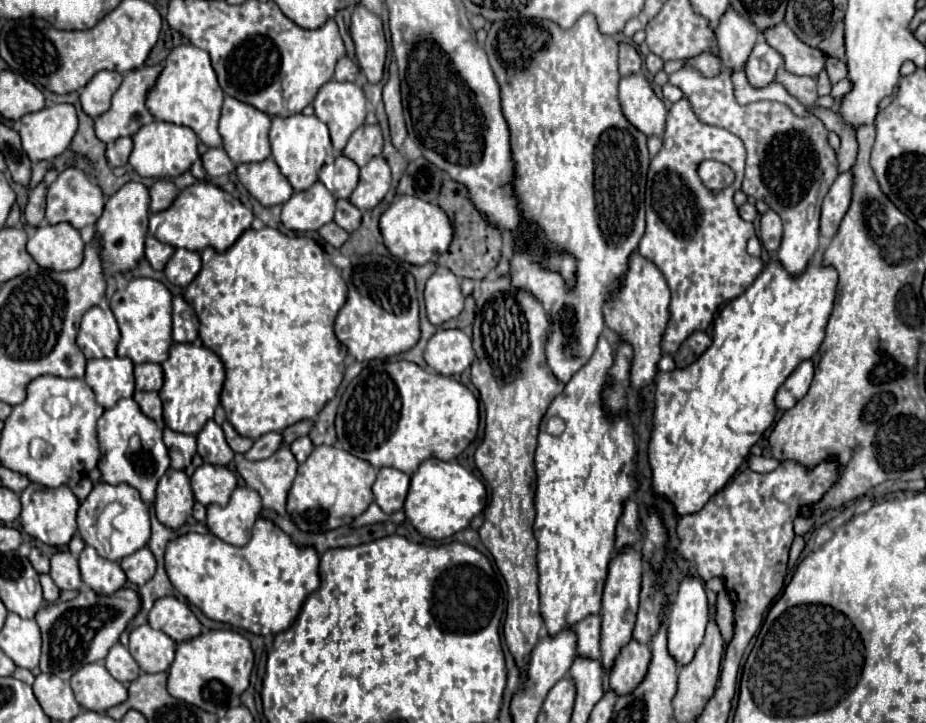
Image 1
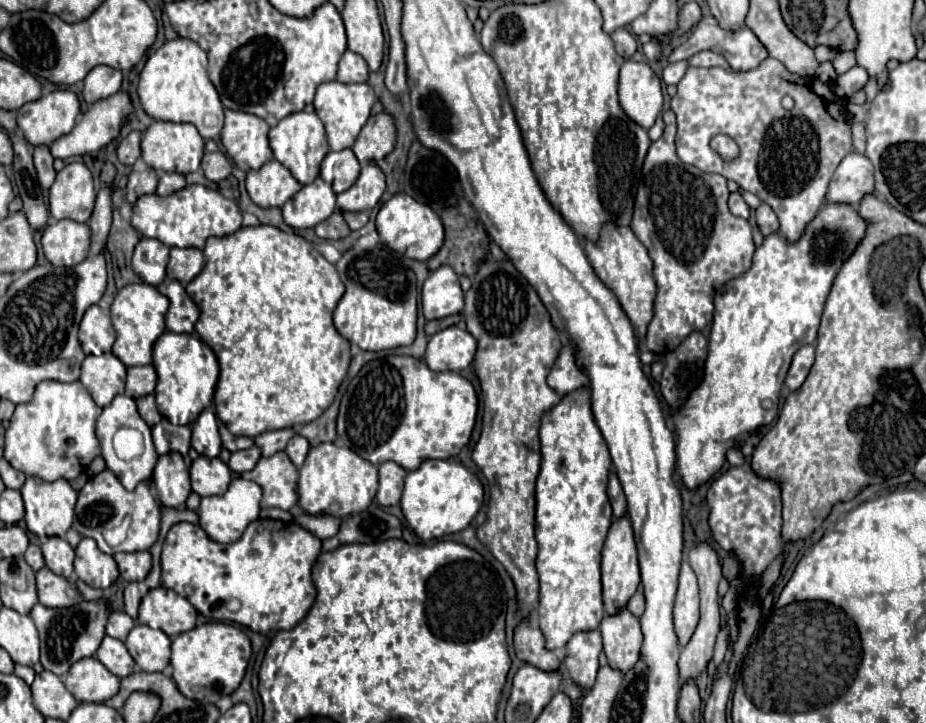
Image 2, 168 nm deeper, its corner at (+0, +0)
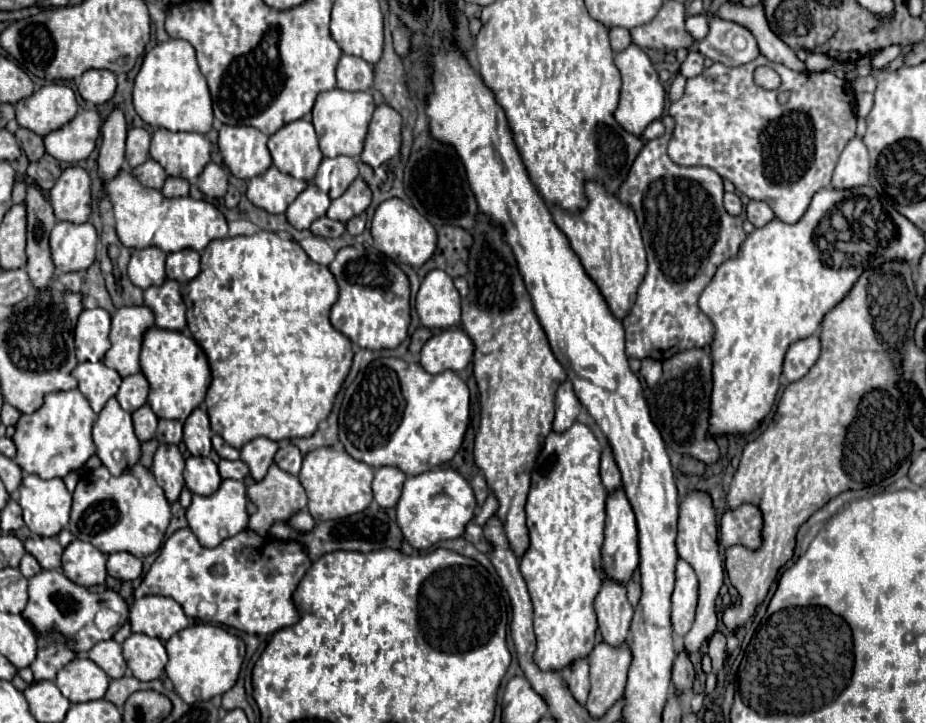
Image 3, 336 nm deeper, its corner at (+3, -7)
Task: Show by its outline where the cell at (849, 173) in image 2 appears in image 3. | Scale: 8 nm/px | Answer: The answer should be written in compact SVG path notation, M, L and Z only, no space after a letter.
M854 137L842 151L832 175L834 189L854 189L868 185L868 151L862 139Z

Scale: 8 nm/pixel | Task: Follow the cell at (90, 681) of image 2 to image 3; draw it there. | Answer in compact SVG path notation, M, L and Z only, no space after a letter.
M76 657L62 671L58 671L56 685L70 703L86 703L104 699L110 679L88 657Z

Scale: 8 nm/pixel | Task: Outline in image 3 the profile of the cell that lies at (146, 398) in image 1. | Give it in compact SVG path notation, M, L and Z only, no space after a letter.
M144 405L138 411L134 411L132 419L134 419L134 431L136 431L136 435L138 435L140 441L148 441L148 439L154 437L158 417L150 409L150 405Z

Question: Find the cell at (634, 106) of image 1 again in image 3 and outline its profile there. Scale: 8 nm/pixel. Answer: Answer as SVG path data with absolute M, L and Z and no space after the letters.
M630 45L626 51L616 53L616 67L622 75L622 91L620 91L620 103L618 109L614 111L616 121L630 131L632 135L642 135L642 131L654 121L662 117L664 111L664 87L658 79L656 69L652 67L652 61L648 59L648 55L638 47L638 45Z

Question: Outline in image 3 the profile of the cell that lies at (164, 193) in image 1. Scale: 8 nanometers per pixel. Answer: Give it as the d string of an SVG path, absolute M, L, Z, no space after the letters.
M168 177L162 187L164 197L186 197L188 195L188 181L180 177Z

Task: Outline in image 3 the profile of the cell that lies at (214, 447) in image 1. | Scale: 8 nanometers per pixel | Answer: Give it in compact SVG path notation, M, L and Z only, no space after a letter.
M204 407L194 409L184 423L184 445L194 457L208 457L212 451L210 421L208 421L208 413L202 409Z

